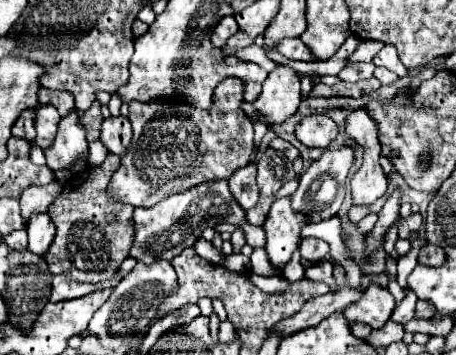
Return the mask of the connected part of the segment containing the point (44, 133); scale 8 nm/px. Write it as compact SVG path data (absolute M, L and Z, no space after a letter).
M38 106L38 116L36 116L36 130L38 136L34 140L36 146L40 146L42 150L50 148L54 144L56 132L58 132L58 124L60 124L60 114L54 106Z

